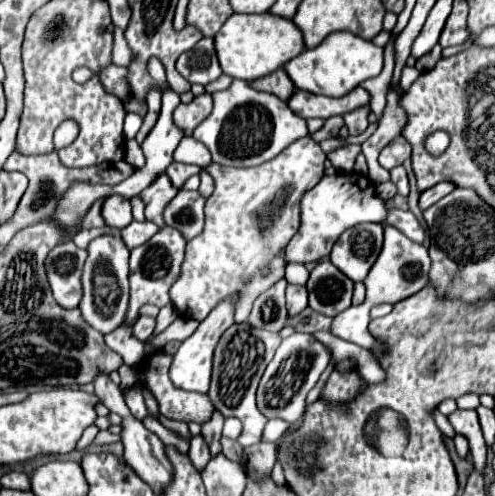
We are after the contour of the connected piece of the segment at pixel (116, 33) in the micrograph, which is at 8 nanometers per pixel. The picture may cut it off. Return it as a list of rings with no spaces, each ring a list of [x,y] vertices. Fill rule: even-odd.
[[[119,27],[113,29],[113,63],[121,65],[121,67],[127,67],[131,63],[133,55],[127,47],[127,41],[123,37],[123,31]]]

